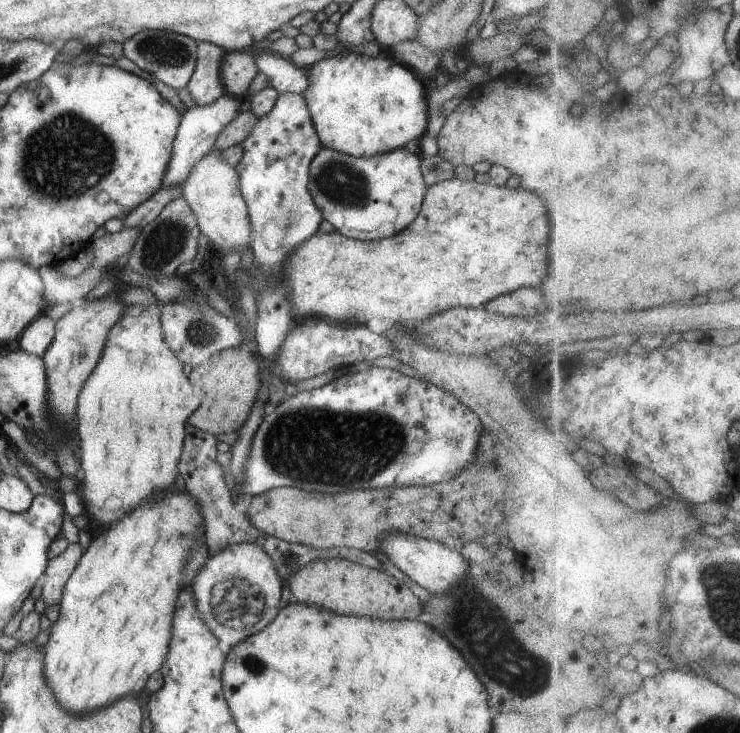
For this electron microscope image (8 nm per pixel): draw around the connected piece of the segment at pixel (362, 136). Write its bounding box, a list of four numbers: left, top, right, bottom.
[302,49,428,157]

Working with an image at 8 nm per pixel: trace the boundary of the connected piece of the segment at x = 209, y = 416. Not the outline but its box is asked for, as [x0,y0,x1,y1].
[188,346,260,434]

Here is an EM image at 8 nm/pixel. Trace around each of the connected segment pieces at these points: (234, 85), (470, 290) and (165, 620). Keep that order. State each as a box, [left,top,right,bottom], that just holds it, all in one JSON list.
[[221,51,259,96],[283,177,548,325],[43,486,205,715]]

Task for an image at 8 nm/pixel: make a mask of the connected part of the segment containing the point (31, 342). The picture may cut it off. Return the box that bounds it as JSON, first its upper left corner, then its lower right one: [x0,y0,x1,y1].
[18,313,56,356]

